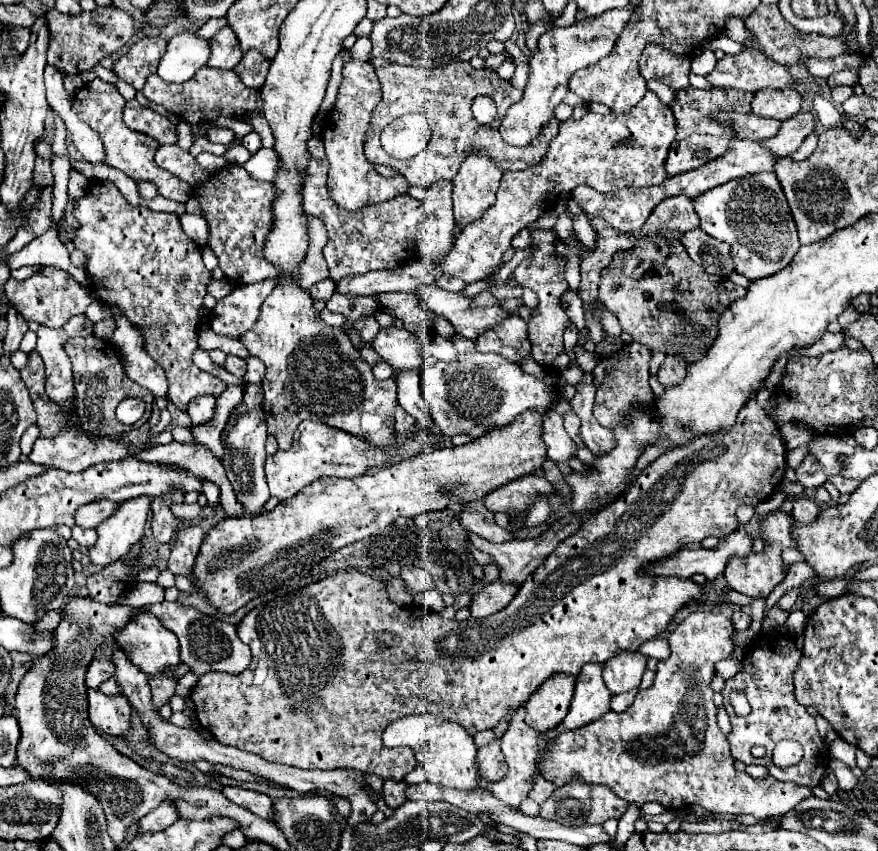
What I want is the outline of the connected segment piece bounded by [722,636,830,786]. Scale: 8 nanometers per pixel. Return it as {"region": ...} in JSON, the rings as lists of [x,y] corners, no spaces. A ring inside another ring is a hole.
{"region":[[[778,636],[772,642],[762,642],[754,650],[746,652],[746,656],[742,660],[742,670],[734,678],[726,680],[726,686],[722,690],[724,708],[726,708],[730,722],[732,722],[732,732],[728,736],[728,742],[730,742],[732,756],[736,760],[742,760],[744,764],[762,764],[770,770],[770,774],[774,778],[778,778],[782,782],[794,782],[794,784],[802,784],[802,786],[818,786],[828,770],[830,752],[826,748],[826,742],[818,734],[814,716],[810,716],[806,712],[806,708],[800,706],[794,696],[794,672],[798,668],[800,656],[802,656],[802,652],[796,648],[794,640],[788,636]],[[732,692],[742,692],[748,698],[748,704],[752,706],[752,712],[748,716],[744,716],[744,718],[736,716],[734,708],[730,706]],[[784,738],[796,740],[804,746],[804,756],[796,766],[788,768],[788,770],[792,770],[790,774],[784,774],[784,768],[768,764],[774,744]],[[754,744],[760,744],[766,748],[766,754],[762,758],[754,758],[750,754],[750,748]]]}

